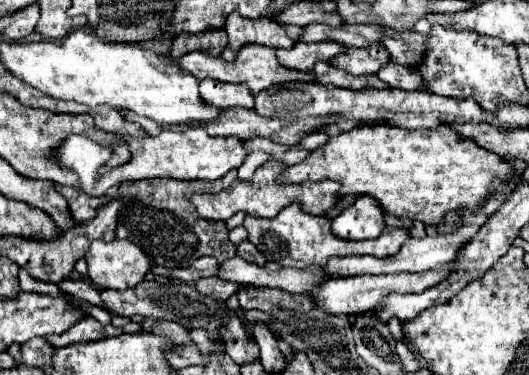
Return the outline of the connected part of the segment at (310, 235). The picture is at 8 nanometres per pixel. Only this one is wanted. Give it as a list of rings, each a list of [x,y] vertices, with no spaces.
[[[297,203],[285,207],[273,219],[259,219],[259,217],[247,215],[245,221],[243,221],[243,227],[249,233],[247,239],[267,257],[267,261],[275,261],[281,267],[325,265],[327,259],[333,257],[333,255],[339,255],[339,257],[347,257],[347,255],[387,257],[387,255],[395,255],[401,249],[401,245],[411,237],[405,227],[401,227],[401,229],[385,227],[383,233],[377,239],[371,239],[371,241],[345,241],[345,239],[339,239],[339,237],[335,237],[331,233],[327,217],[307,215],[307,213],[303,213],[299,209]]]

